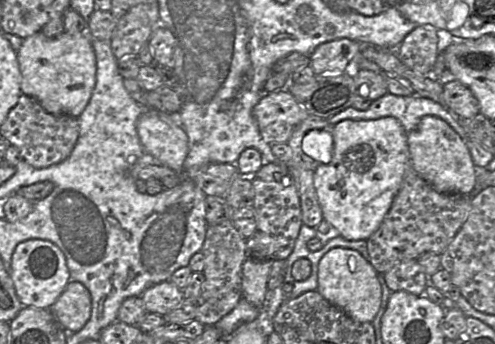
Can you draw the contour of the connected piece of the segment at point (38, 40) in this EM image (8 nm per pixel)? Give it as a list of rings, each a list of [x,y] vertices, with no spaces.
[[[40,31],[23,39],[16,52],[21,94],[35,99],[45,111],[78,118],[88,105],[96,83],[96,58],[89,35],[65,32],[50,39]]]

